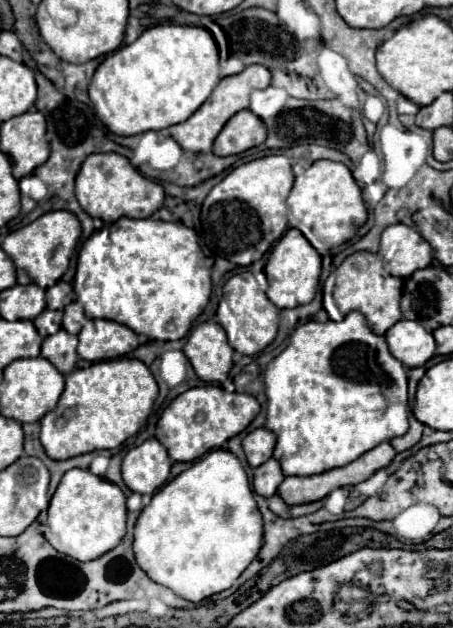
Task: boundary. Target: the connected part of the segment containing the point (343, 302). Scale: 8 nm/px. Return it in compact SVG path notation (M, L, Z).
M359 251L349 255L327 278L323 286L323 308L329 319L342 321L349 311L359 311L365 315L369 327L377 335L385 335L402 318L400 301L403 296L405 279L389 275L385 269L381 253Z

